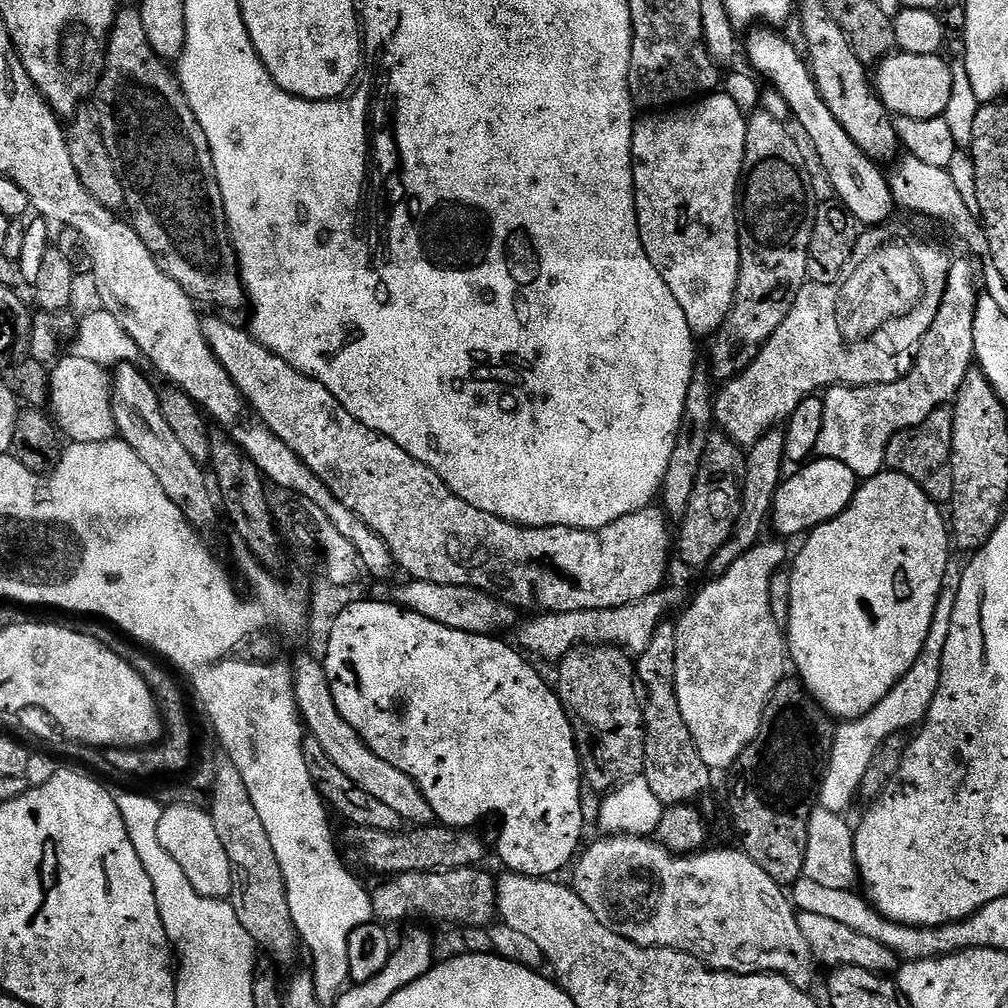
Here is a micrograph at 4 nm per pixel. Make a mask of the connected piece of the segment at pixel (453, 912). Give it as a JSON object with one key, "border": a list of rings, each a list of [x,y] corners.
{"border":[[[483,867],[463,868],[449,872],[415,872],[402,874],[385,879],[385,884],[380,884],[372,892],[372,914],[379,923],[393,926],[399,920],[412,920],[421,916],[424,920],[441,920],[444,924],[456,924],[460,928],[488,928],[497,919],[496,906],[496,881],[495,875],[483,872]]]}

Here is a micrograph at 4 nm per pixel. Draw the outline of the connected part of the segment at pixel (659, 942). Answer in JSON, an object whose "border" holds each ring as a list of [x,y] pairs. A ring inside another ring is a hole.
{"border":[[[608,834],[600,839],[604,840],[594,841],[589,848],[587,845],[579,853],[578,859],[571,869],[573,872],[570,884],[571,887],[575,888],[578,898],[582,898],[582,902],[586,902],[586,906],[590,906],[590,914],[594,914],[594,918],[598,918],[598,922],[602,922],[602,926],[606,926],[606,930],[614,930],[622,938],[626,938],[643,948],[673,948],[679,952],[685,952],[698,957],[708,967],[722,972],[737,972],[743,976],[749,976],[755,972],[771,972],[774,976],[785,976],[794,986],[805,990],[811,989],[811,984],[816,980],[818,965],[812,959],[810,946],[806,946],[806,938],[802,938],[802,932],[798,930],[796,925],[797,913],[794,911],[793,902],[786,895],[785,889],[776,884],[774,878],[770,878],[770,874],[766,874],[766,870],[762,870],[762,866],[754,863],[743,850],[735,850],[736,852],[731,852],[728,848],[722,849],[721,852],[701,850],[690,856],[677,856],[667,852],[652,838]]]}

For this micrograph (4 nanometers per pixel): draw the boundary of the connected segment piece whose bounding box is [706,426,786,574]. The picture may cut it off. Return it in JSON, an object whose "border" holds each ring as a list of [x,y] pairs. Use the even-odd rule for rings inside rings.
{"border":[[[777,426],[771,428],[766,435],[762,438],[758,438],[758,442],[747,449],[744,457],[744,477],[743,484],[740,487],[740,507],[736,516],[736,523],[732,528],[732,532],[729,537],[726,538],[726,542],[722,543],[722,546],[717,553],[714,554],[711,561],[707,565],[707,571],[712,571],[712,574],[721,574],[730,570],[730,566],[733,566],[734,562],[737,562],[738,558],[742,558],[747,551],[755,547],[762,540],[764,535],[764,528],[766,532],[766,525],[769,523],[770,515],[772,512],[772,502],[776,497],[776,491],[780,489],[782,483],[782,475],[780,471],[786,468],[786,461],[784,459],[784,451],[786,450],[786,438],[784,437],[783,427]]]}

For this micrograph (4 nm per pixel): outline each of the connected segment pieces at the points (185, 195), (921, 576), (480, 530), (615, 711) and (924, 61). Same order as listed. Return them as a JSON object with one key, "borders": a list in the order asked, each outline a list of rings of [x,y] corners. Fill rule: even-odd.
{"borders":[[[[139,7],[121,8],[108,36],[104,73],[94,93],[94,100],[100,103],[98,119],[106,150],[110,150],[110,158],[114,158],[114,166],[122,178],[130,223],[142,242],[146,242],[150,254],[154,254],[160,269],[174,278],[174,282],[178,282],[178,286],[182,286],[182,290],[186,290],[197,305],[209,304],[212,310],[245,307],[246,293],[244,280],[240,277],[240,259],[236,257],[236,247],[228,230],[210,142],[206,142],[206,134],[198,118],[194,118],[194,110],[190,110],[190,102],[177,73],[168,68],[171,68],[169,61],[158,58],[150,46],[150,38],[146,38]]],[[[885,470],[879,472],[877,476],[867,477],[857,487],[854,498],[850,506],[838,518],[826,522],[822,526],[813,528],[807,533],[804,545],[800,548],[800,553],[795,556],[790,564],[790,614],[789,624],[786,629],[787,655],[791,663],[796,663],[795,675],[801,684],[808,689],[813,700],[828,713],[829,716],[840,722],[856,720],[860,716],[865,716],[904,675],[914,666],[914,662],[922,654],[924,643],[928,637],[928,631],[932,625],[932,619],[936,613],[936,607],[940,601],[940,591],[946,586],[944,575],[948,572],[948,544],[950,548],[950,528],[946,523],[946,516],[942,513],[941,505],[935,504],[923,490],[910,478],[902,474]]],[[[212,314],[209,320],[207,317],[203,321],[206,342],[218,358],[218,362],[222,362],[226,374],[230,374],[234,386],[238,386],[238,390],[244,395],[248,407],[270,430],[274,430],[274,434],[278,434],[278,438],[282,438],[282,442],[286,442],[286,446],[290,446],[290,450],[294,450],[294,454],[298,454],[301,462],[322,480],[325,486],[333,492],[333,496],[338,502],[342,502],[347,510],[352,510],[374,534],[380,536],[388,544],[392,557],[396,559],[396,567],[401,573],[409,572],[408,576],[411,579],[421,580],[422,582],[441,583],[442,586],[476,588],[478,591],[487,592],[492,597],[499,597],[504,604],[516,610],[536,608],[532,610],[539,610],[544,614],[549,612],[573,612],[574,610],[602,610],[603,608],[626,606],[630,602],[638,602],[649,596],[651,592],[658,592],[665,587],[664,575],[668,572],[668,547],[671,549],[674,542],[672,536],[668,534],[668,527],[670,526],[667,517],[659,507],[649,506],[638,510],[634,514],[626,514],[612,524],[607,524],[605,528],[599,529],[599,531],[586,528],[530,528],[523,524],[512,524],[509,520],[499,520],[494,514],[486,514],[482,510],[470,506],[470,502],[455,496],[446,486],[446,482],[442,482],[442,478],[438,478],[434,474],[434,470],[430,470],[430,466],[426,466],[422,462],[418,462],[418,458],[406,454],[406,450],[402,450],[402,446],[398,446],[390,438],[372,432],[365,424],[358,422],[358,418],[354,418],[354,414],[347,412],[338,402],[338,398],[334,398],[334,394],[330,394],[330,390],[326,390],[326,386],[322,386],[322,382],[318,382],[313,376],[306,376],[303,372],[299,372],[281,356],[275,356],[269,348],[262,346],[254,339],[251,331],[244,329],[243,332],[242,329],[235,328],[234,325],[227,324],[226,321],[219,320],[216,316],[219,315]]],[[[603,644],[581,646],[564,655],[559,661],[560,684],[558,695],[576,735],[580,752],[582,780],[599,794],[615,792],[617,788],[637,779],[644,771],[644,710],[638,695],[638,681],[634,675],[634,660],[623,648]]],[[[895,51],[874,68],[874,87],[884,107],[893,117],[905,116],[912,119],[938,119],[945,115],[952,104],[952,91],[956,80],[952,68],[937,54],[906,54]]]]}

